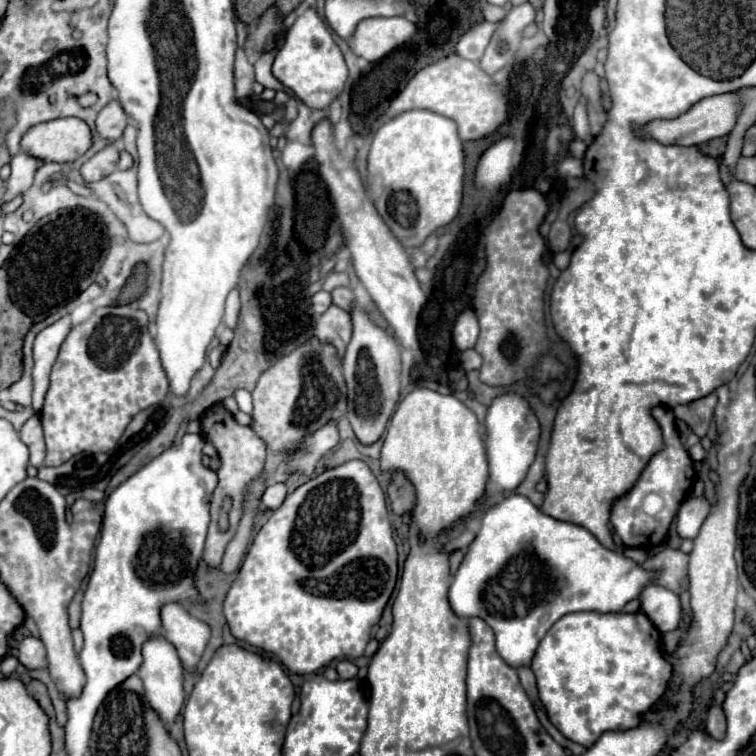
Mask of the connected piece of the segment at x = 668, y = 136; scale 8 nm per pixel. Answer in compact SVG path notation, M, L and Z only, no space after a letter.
M722 93L722 95L712 95L702 99L700 103L696 103L688 113L680 115L678 119L672 121L652 121L648 125L642 127L640 135L648 135L654 137L658 143L664 145L700 145L706 143L714 137L722 137L728 135L740 115L740 99L738 93Z

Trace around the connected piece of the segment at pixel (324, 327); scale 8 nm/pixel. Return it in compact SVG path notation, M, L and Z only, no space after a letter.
M330 305L326 309L326 313L322 313L316 321L314 327L314 335L322 341L322 343L332 343L340 355L344 355L346 345L350 341L352 335L352 327L350 327L350 313L346 313L344 309Z

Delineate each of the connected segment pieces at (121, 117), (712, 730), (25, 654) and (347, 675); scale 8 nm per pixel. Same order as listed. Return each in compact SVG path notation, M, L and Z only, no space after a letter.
M114 99L110 101L100 113L98 113L98 119L96 119L96 129L102 137L110 139L112 143L118 141L122 137L122 131L126 127L126 113L122 109L122 105Z
M714 705L708 713L708 725L706 731L710 737L714 737L716 741L722 741L722 737L726 735L726 719L724 719L724 711L722 707Z
M28 635L24 637L20 643L18 643L18 661L28 667L30 671L32 669L40 669L40 667L46 667L46 649L42 645L42 641L34 635Z
M338 661L336 671L338 671L340 679L354 679L358 675L358 667L352 661Z

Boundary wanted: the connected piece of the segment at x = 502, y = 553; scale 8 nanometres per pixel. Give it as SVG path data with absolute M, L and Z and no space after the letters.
M512 493L484 511L480 531L468 545L452 577L448 601L458 617L482 617L494 629L498 655L508 665L514 665L514 669L520 669L522 665L530 667L538 643L560 617L574 611L622 611L628 601L640 599L642 589L650 585L654 577L656 571L648 571L626 555L602 547L584 527L558 521L534 507L530 499Z

